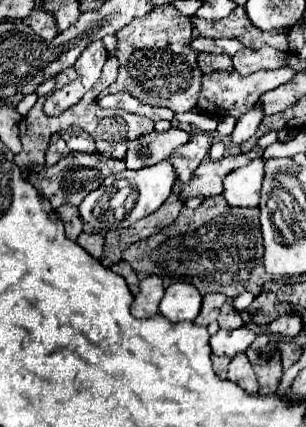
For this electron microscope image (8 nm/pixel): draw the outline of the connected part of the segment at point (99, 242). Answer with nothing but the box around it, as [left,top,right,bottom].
[77,234,105,258]

